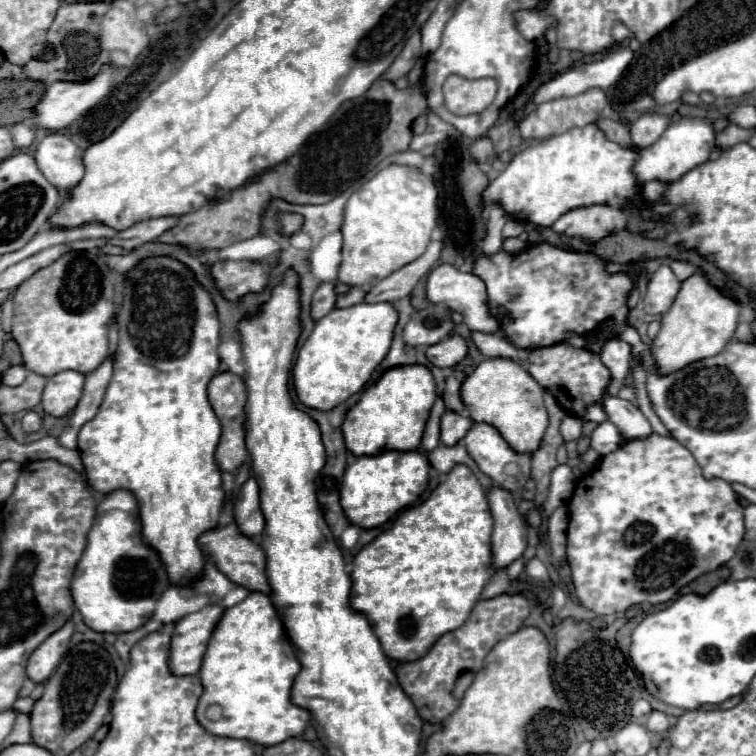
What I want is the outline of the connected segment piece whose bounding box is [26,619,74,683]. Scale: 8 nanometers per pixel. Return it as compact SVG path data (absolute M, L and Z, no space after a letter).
M68 619L54 635L50 635L50 639L42 643L42 647L38 647L38 651L34 651L34 655L30 655L26 673L34 683L44 683L58 667L64 653L68 651L72 631L74 631L74 619Z

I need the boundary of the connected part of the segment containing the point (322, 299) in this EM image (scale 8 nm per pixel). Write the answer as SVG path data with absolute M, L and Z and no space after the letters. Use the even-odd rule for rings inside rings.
M322 283L316 293L312 295L312 305L310 305L310 317L312 321L322 319L334 309L336 293L334 293L334 283Z

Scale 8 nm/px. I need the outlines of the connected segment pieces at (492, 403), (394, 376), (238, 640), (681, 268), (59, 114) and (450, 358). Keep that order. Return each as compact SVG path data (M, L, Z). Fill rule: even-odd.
M496 357L484 359L462 383L462 403L472 421L494 425L508 445L518 453L534 453L548 427L548 413L542 401L544 389L516 361Z
M424 365L388 369L378 381L364 389L360 401L346 413L342 423L346 449L356 457L380 455L382 451L416 451L436 397L436 383Z
M250 593L242 603L224 611L212 633L200 667L204 693L196 719L214 735L250 739L264 747L300 737L310 723L310 713L290 701L290 687L300 669L302 665L290 639L286 639L272 599L264 593ZM212 707L218 707L222 715L214 719L210 715Z
M672 259L672 261L670 261L670 269L674 271L674 275L676 275L680 281L688 279L688 277L696 271L696 267L694 267L692 263L688 263L688 261L680 261L680 259Z
M106 63L106 67L102 67L102 71L98 71L98 75L94 75L92 79L86 79L82 83L70 83L70 81L54 81L42 101L36 105L36 115L34 115L34 121L38 123L38 127L44 127L44 129L52 129L52 131L58 131L58 129L64 129L68 127L74 119L78 119L84 111L88 111L90 107L94 107L112 87L112 81L114 81L114 73L116 73L116 67L112 63Z
M454 335L442 339L436 345L426 347L426 359L436 367L454 367L466 357L466 351L466 343L458 335Z

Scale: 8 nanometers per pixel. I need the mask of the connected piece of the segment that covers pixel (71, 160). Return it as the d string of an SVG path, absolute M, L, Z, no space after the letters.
M50 133L38 143L34 159L44 177L64 193L84 177L80 153L82 149L66 135Z

